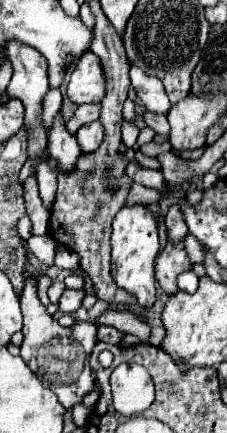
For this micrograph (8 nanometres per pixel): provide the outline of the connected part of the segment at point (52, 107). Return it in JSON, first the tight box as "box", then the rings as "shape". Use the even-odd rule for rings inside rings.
{"box":[43,89,63,132],"shape":[[[59,89],[50,90],[43,100],[43,125],[46,132],[51,129],[55,115],[61,110],[63,96]]]}

